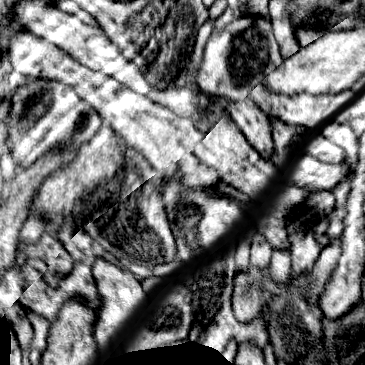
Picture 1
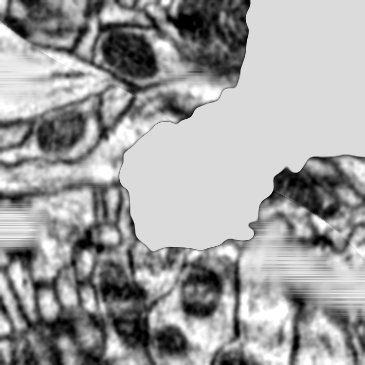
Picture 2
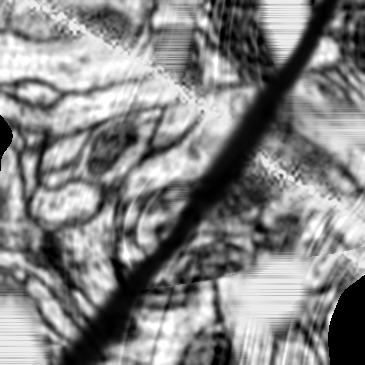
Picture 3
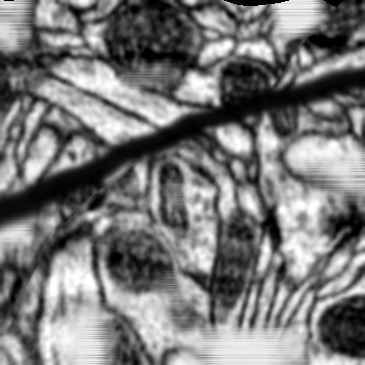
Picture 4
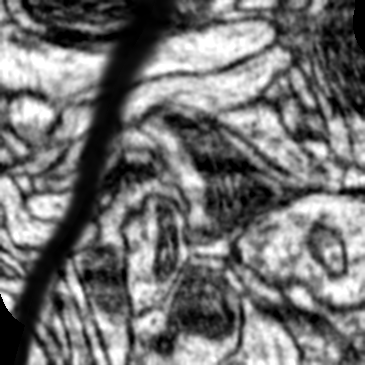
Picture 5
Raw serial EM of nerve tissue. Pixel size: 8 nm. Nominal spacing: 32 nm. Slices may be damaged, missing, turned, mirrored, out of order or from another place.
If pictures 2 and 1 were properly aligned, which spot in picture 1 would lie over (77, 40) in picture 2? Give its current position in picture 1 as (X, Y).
(293, 40)

